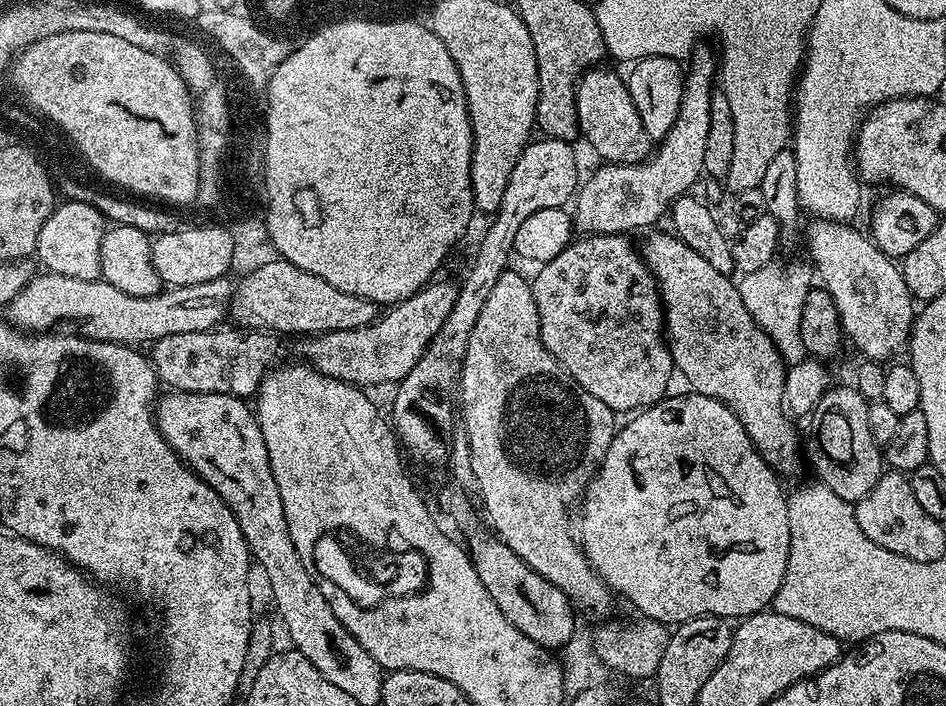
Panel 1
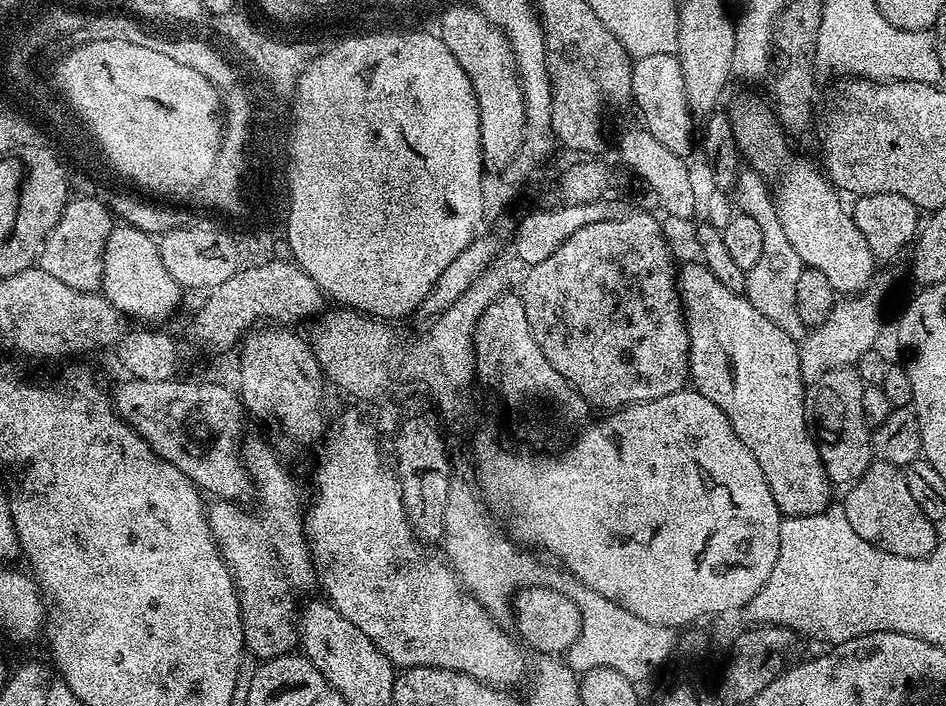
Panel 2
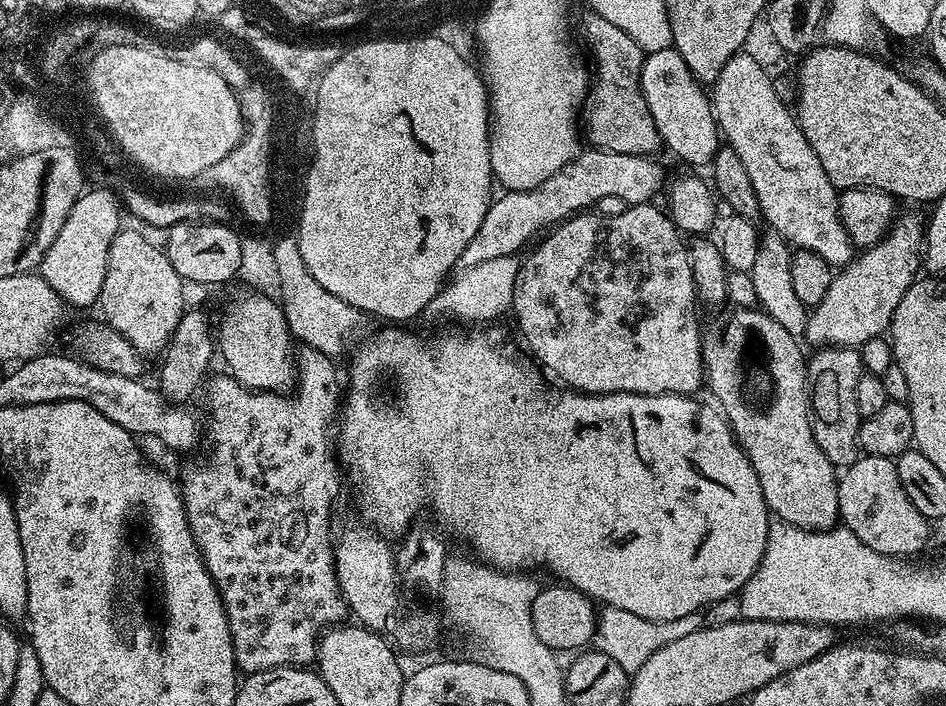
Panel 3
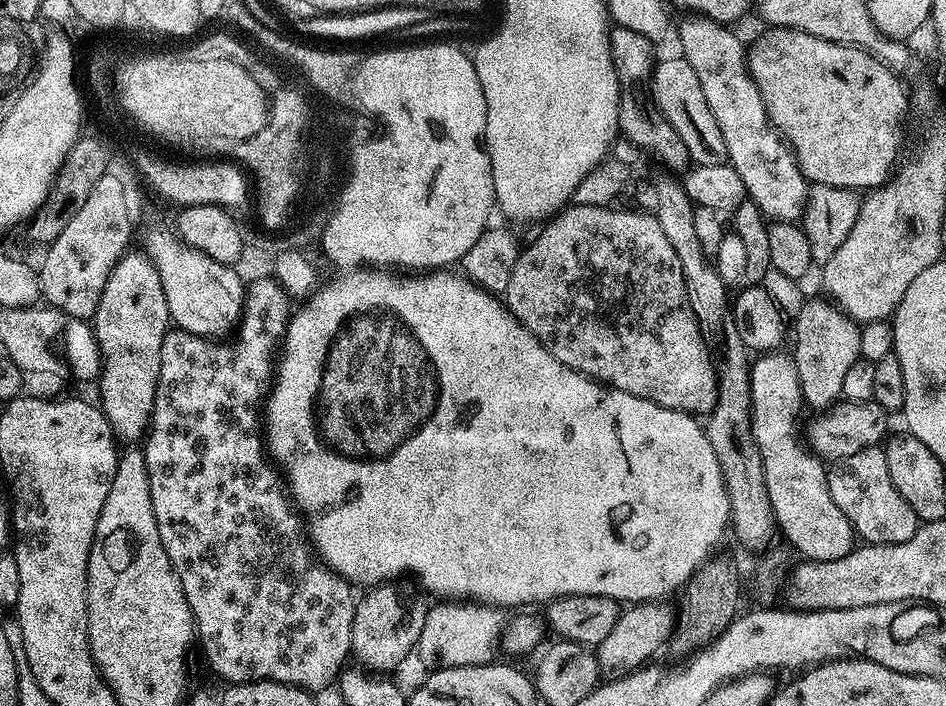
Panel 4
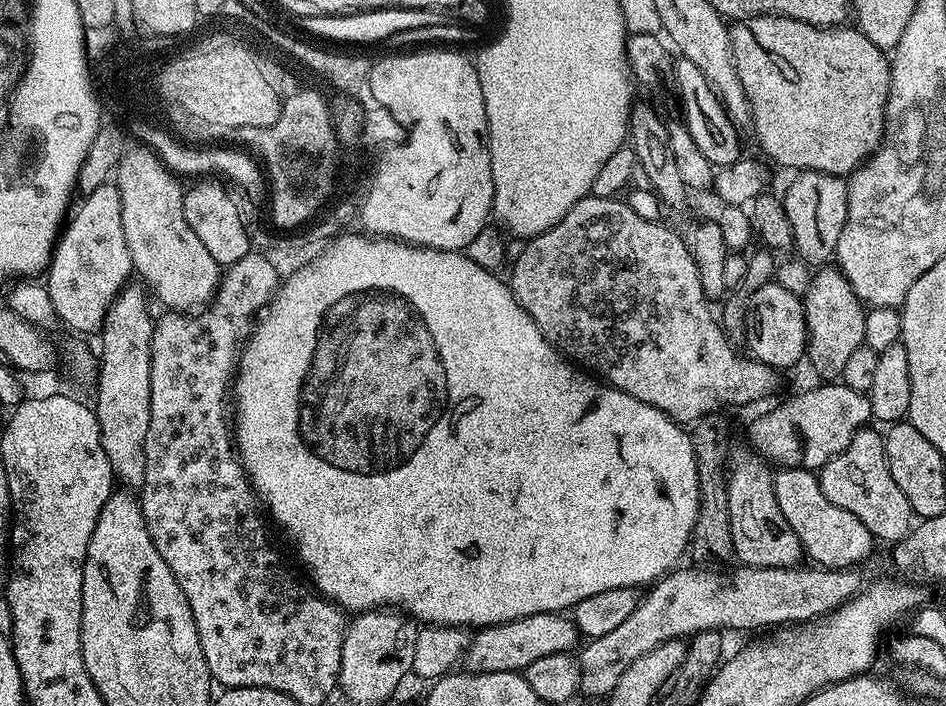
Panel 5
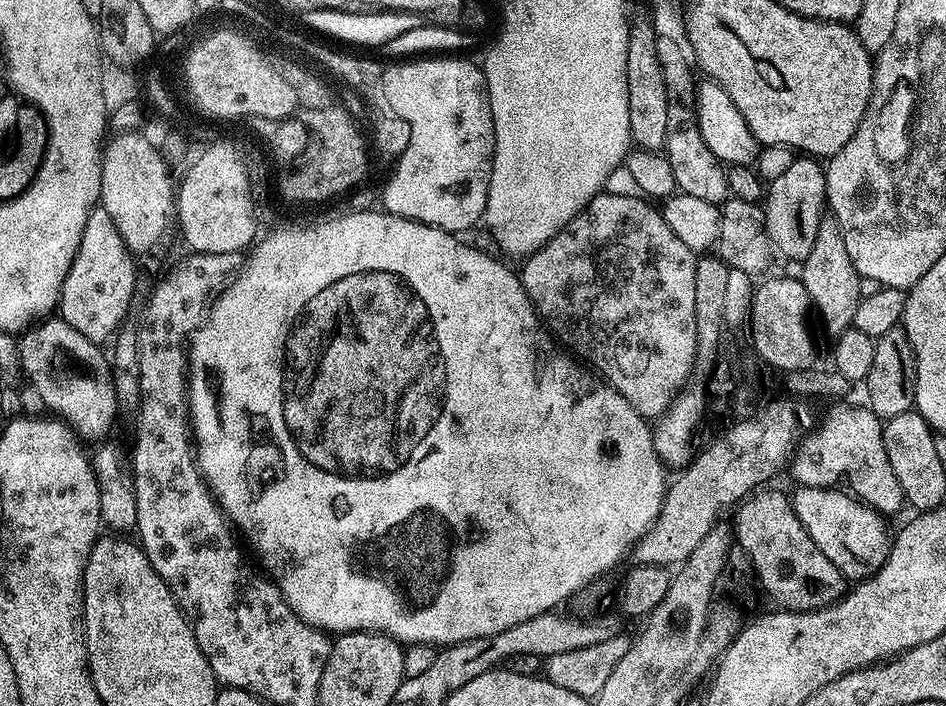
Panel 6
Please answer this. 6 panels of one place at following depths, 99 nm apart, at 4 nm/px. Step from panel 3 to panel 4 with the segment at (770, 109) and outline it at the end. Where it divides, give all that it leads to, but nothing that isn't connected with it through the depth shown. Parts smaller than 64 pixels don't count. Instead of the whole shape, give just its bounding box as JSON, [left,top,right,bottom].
[679,16,810,221]

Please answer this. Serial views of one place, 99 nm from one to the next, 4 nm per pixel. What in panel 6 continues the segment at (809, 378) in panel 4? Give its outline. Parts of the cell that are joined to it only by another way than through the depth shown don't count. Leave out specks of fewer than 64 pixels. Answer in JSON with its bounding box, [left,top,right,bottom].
[799,219,862,338]

